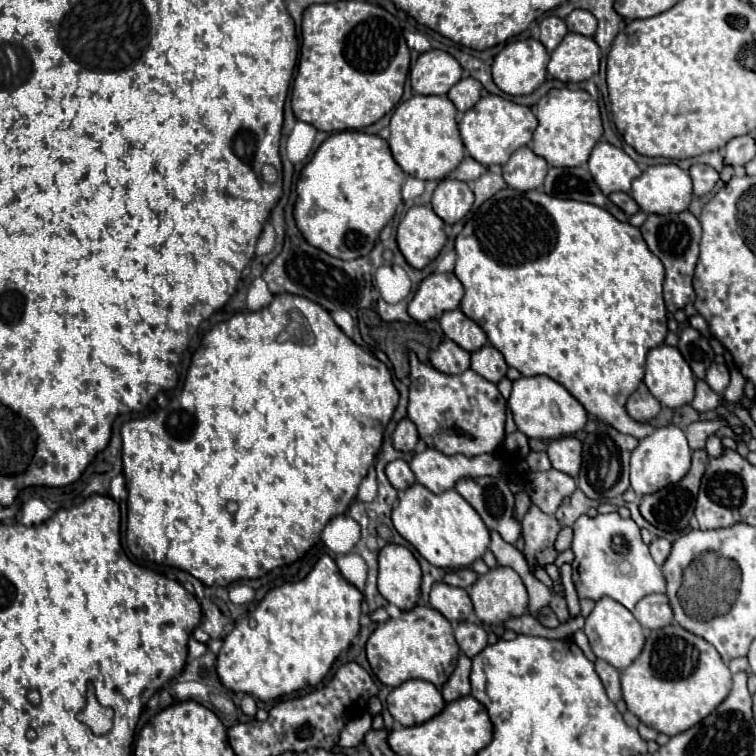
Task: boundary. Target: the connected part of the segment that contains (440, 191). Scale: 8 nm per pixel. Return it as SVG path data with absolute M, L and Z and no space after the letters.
M445 178L437 184L431 198L431 206L435 214L445 220L445 224L455 224L471 210L473 192L465 182Z

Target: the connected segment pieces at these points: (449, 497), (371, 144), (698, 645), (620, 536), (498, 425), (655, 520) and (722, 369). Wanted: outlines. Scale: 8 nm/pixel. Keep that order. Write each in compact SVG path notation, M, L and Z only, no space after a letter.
M413 484L405 490L399 504L393 508L395 530L411 542L417 552L433 566L439 568L467 568L479 560L489 546L489 530L475 514L475 508L459 496L455 490L445 490L443 494L433 494L423 484Z
M345 130L331 134L313 154L313 158L305 164L297 180L297 200L293 208L295 224L303 238L311 242L311 246L343 260L355 260L367 256L385 224L395 216L397 206L403 202L401 188L405 184L407 174L393 160L387 140L377 134L367 134L359 130Z
M669 624L649 632L643 652L623 670L621 688L629 712L649 728L675 736L701 722L727 698L731 690L731 672L715 646L679 624Z
M607 512L597 516L579 516L573 524L573 584L579 594L579 600L591 598L599 600L609 596L621 602L627 610L633 610L635 604L655 592L665 592L665 578L661 568L653 562L647 544L641 540L641 530L631 518L621 518L619 512Z
M411 352L411 372L409 372L409 406L407 418L415 422L419 438L429 446L447 456L465 454L479 456L495 452L505 438L505 414L507 402L499 394L497 384L479 378L473 370L463 374L443 374L431 364L419 362Z
M693 450L693 464L691 470L687 472L687 476L683 476L683 480L679 480L673 486L667 486L655 494L649 494L643 498L641 502L641 514L643 518L653 524L659 530L667 530L667 532L675 532L675 530L687 530L689 528L689 520L693 518L693 510L695 510L695 498L699 492L699 482L701 476L705 472L705 466L709 462L709 456L705 450Z
M711 364L707 368L707 374L705 374L705 382L709 384L709 388L717 394L723 394L723 390L727 388L729 384L729 370L725 364Z

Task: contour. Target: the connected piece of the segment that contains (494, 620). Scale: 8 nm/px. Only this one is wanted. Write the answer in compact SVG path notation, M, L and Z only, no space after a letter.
M491 568L469 588L469 596L483 624L501 624L527 612L527 590L513 568Z

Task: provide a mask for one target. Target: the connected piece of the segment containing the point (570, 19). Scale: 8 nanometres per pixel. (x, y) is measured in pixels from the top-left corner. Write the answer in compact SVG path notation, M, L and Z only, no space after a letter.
M573 10L567 18L565 24L571 32L583 34L583 36L593 36L597 30L597 20L589 10Z

